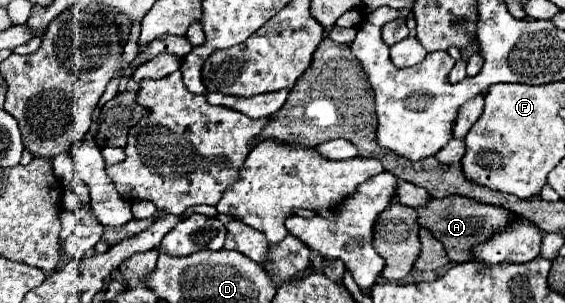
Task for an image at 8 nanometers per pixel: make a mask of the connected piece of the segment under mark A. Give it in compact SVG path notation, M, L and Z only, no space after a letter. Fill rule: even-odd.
M447 196L447 198L431 198L429 204L421 206L417 210L417 222L419 226L431 230L431 234L443 244L447 256L453 262L469 262L469 248L489 240L495 232L499 232L501 228L505 228L509 222L513 220L511 212L501 208L501 206L489 206L489 204L481 204L477 200L471 198L463 198L463 196Z

